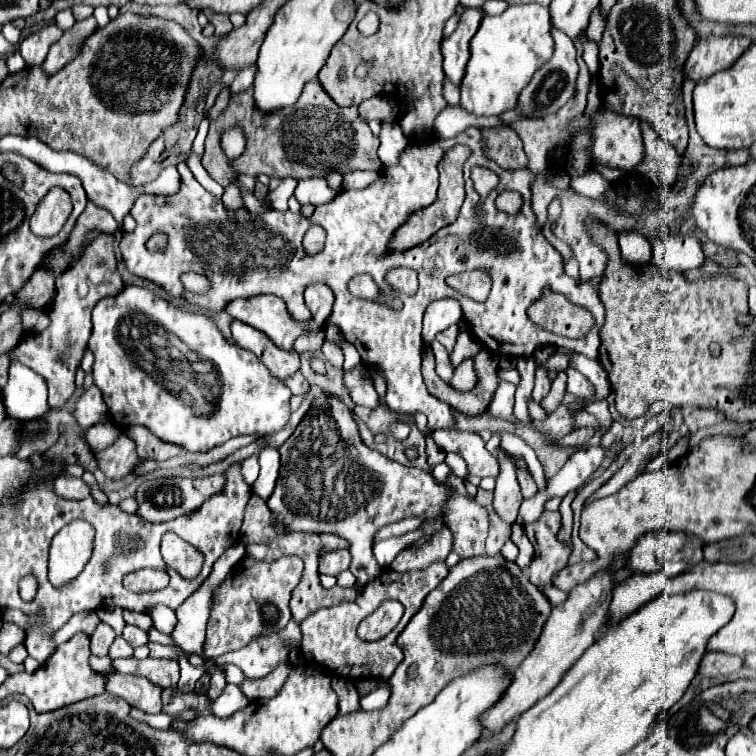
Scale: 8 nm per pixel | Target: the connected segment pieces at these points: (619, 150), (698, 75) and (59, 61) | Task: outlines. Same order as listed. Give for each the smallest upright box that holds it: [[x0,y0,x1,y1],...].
[[593,106,649,170],[682,36,751,124],[43,16,99,76]]

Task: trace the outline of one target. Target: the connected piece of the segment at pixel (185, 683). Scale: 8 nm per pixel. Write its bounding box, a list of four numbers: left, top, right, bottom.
[177,658,215,692]

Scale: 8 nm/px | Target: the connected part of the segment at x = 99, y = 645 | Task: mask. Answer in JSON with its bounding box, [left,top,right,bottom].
[91,624,117,656]

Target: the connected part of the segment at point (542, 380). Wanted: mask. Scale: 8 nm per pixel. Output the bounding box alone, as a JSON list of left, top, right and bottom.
[533,368,551,404]

